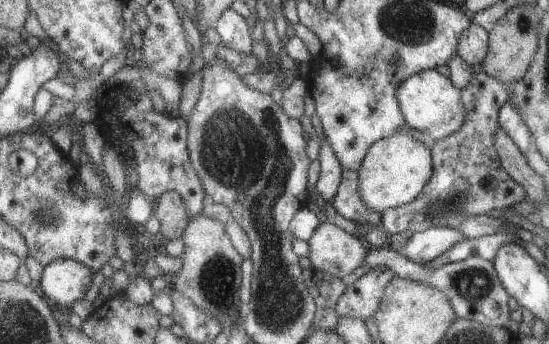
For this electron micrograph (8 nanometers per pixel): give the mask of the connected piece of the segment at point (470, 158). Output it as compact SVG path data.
M480 71L471 74L464 88L460 89L460 99L465 110L465 119L459 129L449 133L448 136L428 143L432 159L433 171L421 191L407 203L394 208L385 208L381 213L381 228L387 235L395 235L401 231L411 233L422 232L429 228L457 228L465 219L471 216L487 215L491 209L512 209L513 205L527 201L524 187L519 185L502 168L498 158L493 136L500 129L498 122L498 109L508 99L507 86L495 81L486 73Z

